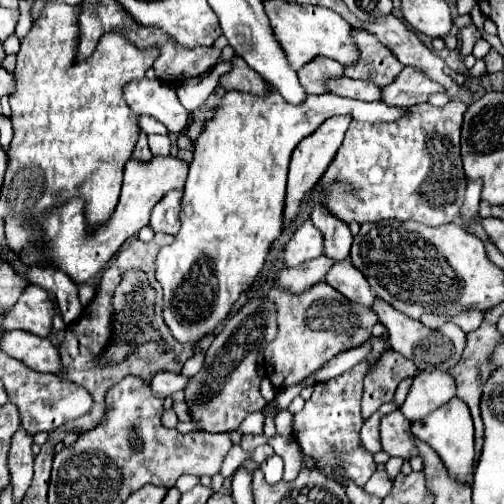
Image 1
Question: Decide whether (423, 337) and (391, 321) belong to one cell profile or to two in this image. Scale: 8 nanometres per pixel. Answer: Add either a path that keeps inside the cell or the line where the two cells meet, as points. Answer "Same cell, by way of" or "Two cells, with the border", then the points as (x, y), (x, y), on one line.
Same cell, by way of (407, 332)

